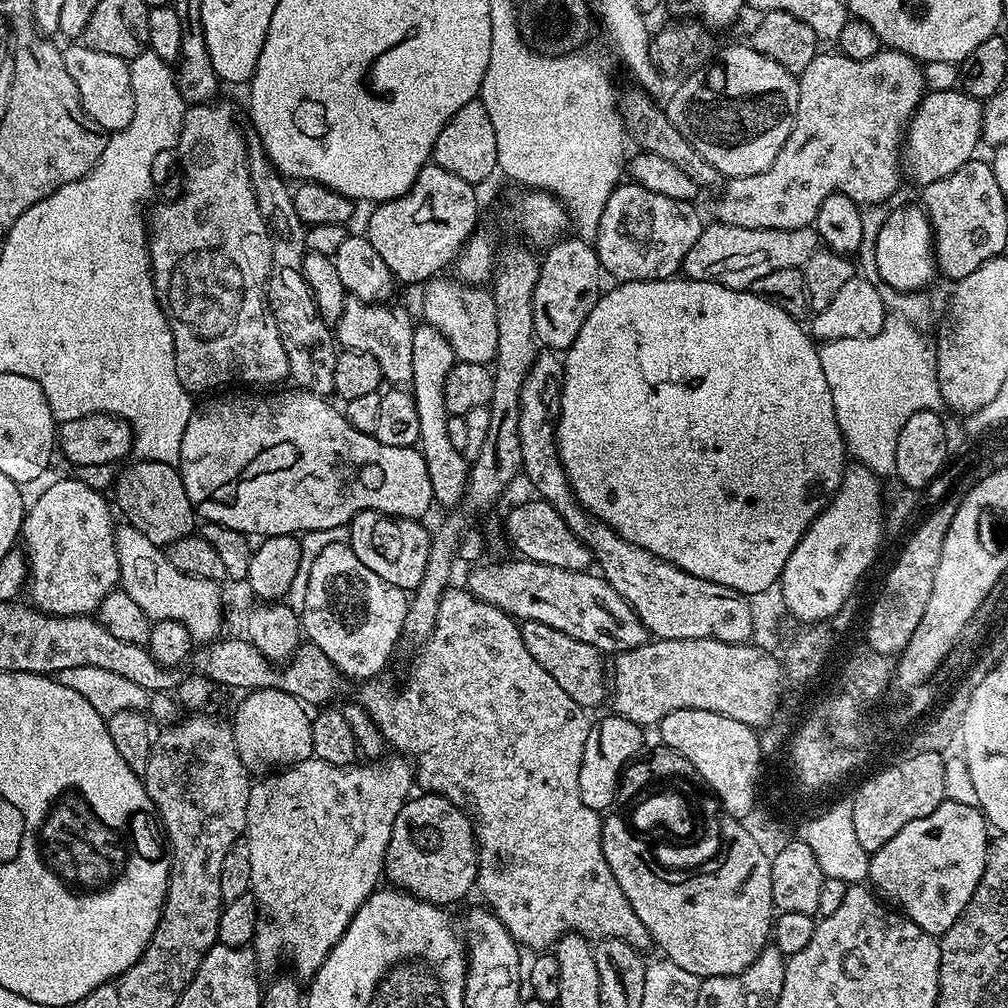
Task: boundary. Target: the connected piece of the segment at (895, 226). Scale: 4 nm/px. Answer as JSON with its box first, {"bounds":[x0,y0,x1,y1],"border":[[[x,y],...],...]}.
{"bounds":[875,206,936,292],"border":[[[919,206],[891,209],[882,224],[875,244],[876,264],[882,281],[901,292],[921,291],[936,276],[932,227]]]}

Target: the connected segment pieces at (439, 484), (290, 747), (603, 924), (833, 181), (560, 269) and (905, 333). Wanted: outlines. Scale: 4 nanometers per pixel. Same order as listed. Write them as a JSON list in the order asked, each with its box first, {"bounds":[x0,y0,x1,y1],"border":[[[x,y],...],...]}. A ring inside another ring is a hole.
[{"bounds":[410,322,470,505],"border":[[[420,322],[412,329],[414,355],[412,367],[412,383],[410,391],[414,398],[414,406],[418,406],[418,451],[426,462],[426,474],[430,478],[432,495],[444,504],[459,505],[464,499],[464,492],[468,489],[468,469],[470,461],[464,457],[463,451],[450,443],[450,434],[446,431],[449,414],[446,410],[446,374],[458,362],[450,342],[442,338],[434,326]]]},{"bounds":[231,688,313,776],"border":[[[280,688],[253,689],[245,696],[232,717],[231,725],[238,756],[251,775],[264,776],[313,757],[311,715],[296,696]]]},{"bounds":[359,587,650,950],"border":[[[449,587],[440,600],[436,624],[423,641],[424,649],[417,654],[416,661],[413,662],[408,681],[401,688],[387,684],[384,678],[373,678],[361,683],[359,704],[367,710],[370,718],[374,718],[378,730],[389,745],[414,765],[415,783],[419,787],[421,784],[424,787],[421,789],[425,793],[445,796],[452,803],[467,805],[470,809],[470,816],[476,829],[476,847],[480,849],[476,888],[484,895],[483,903],[506,926],[506,930],[515,938],[517,945],[525,949],[528,947],[536,948],[532,950],[548,950],[569,932],[577,932],[580,936],[587,936],[593,941],[620,939],[635,948],[647,949],[650,937],[646,926],[642,926],[638,914],[634,914],[634,906],[630,906],[630,898],[622,894],[618,878],[614,878],[614,874],[610,874],[610,866],[606,866],[600,833],[601,813],[590,810],[590,806],[582,802],[582,794],[578,794],[578,770],[582,766],[582,750],[586,750],[586,738],[590,727],[589,713],[582,706],[578,706],[578,702],[574,702],[574,698],[570,698],[570,694],[566,694],[566,690],[562,690],[562,686],[558,686],[558,682],[554,682],[554,678],[550,678],[550,674],[546,674],[546,670],[542,670],[538,662],[534,662],[530,650],[526,650],[526,642],[522,642],[520,637],[520,624],[513,617],[498,610],[498,606],[490,606],[463,587],[460,588]]]},{"bounds":[715,50,926,230],"border":[[[838,50],[831,51],[821,51],[814,58],[814,62],[810,62],[810,66],[806,66],[806,70],[799,73],[798,83],[800,93],[798,94],[798,110],[794,118],[794,126],[790,130],[790,138],[786,138],[786,142],[782,146],[778,158],[774,158],[774,162],[766,170],[762,170],[762,174],[734,176],[723,185],[722,191],[719,193],[721,196],[716,200],[715,219],[719,223],[738,226],[739,228],[777,228],[778,230],[807,228],[815,221],[816,215],[818,214],[818,206],[822,206],[822,202],[834,192],[846,194],[854,203],[861,206],[883,205],[887,202],[886,200],[895,194],[896,187],[900,184],[902,141],[905,139],[905,131],[909,120],[912,119],[912,111],[920,105],[920,99],[922,99],[926,91],[924,68],[907,52],[881,50],[878,54],[874,54],[874,58],[855,60],[854,58],[846,58]]]},{"bounds":[532,239,602,350],"border":[[[568,239],[557,240],[543,253],[539,261],[538,282],[534,286],[532,313],[535,337],[548,350],[566,350],[572,345],[574,338],[578,338],[578,330],[582,330],[582,322],[590,318],[590,310],[594,310],[602,295],[602,269],[595,247],[586,240]]]},{"bounds":[818,318,930,477],"border":[[[899,318],[885,319],[882,330],[873,336],[842,338],[819,345],[818,351],[826,382],[830,385],[830,398],[834,398],[834,414],[844,435],[844,446],[857,465],[869,468],[876,477],[891,477],[896,470],[894,450],[898,450],[896,433],[896,380],[900,380],[900,348],[924,348],[930,342],[921,329]]]}]

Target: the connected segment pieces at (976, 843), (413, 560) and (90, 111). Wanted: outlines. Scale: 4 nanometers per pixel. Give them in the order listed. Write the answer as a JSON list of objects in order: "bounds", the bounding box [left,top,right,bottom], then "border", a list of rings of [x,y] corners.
[{"bounds":[868,798,990,938],"border":[[[945,798],[926,818],[906,822],[890,842],[871,853],[868,862],[871,887],[922,930],[939,938],[954,926],[958,914],[970,902],[982,870],[986,870],[988,832],[990,825],[979,808]]]},{"bounds":[348,510,432,590],"border":[[[366,510],[359,512],[350,522],[348,544],[358,554],[358,562],[363,562],[378,578],[405,590],[415,590],[426,574],[426,562],[430,554],[432,537],[429,529],[420,525],[421,521],[407,516],[388,516],[384,512]]]},{"bounds":[63,42,134,133],"border":[[[72,42],[69,48],[63,49],[66,71],[70,78],[74,78],[74,86],[78,86],[78,98],[90,118],[104,128],[105,133],[121,132],[130,126],[130,118],[134,118],[134,89],[130,87],[130,70],[128,61],[118,58],[114,54],[102,54],[102,50],[90,50],[83,42]]]}]

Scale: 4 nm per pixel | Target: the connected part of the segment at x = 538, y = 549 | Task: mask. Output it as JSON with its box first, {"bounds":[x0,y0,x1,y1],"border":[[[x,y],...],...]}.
{"bounds":[504,498,593,572],"border":[[[539,498],[524,500],[516,504],[508,512],[504,520],[504,528],[508,531],[508,540],[517,548],[519,555],[525,560],[542,562],[546,566],[558,566],[575,572],[585,571],[593,563],[592,551],[572,533],[570,526],[554,506]]]}

